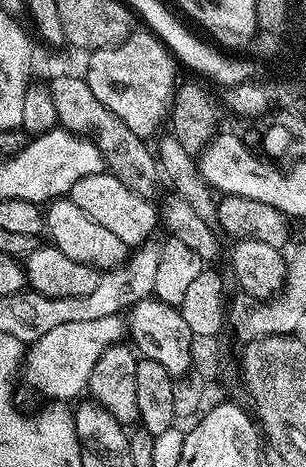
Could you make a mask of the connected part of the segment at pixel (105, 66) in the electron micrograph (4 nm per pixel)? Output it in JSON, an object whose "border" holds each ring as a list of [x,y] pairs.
{"border":[[[136,29],[125,41],[92,51],[86,59],[85,78],[89,89],[93,89],[93,97],[97,97],[97,101],[101,101],[109,113],[121,117],[121,121],[125,121],[133,133],[144,137],[154,136],[159,122],[168,118],[177,86],[177,60],[158,36],[148,29]]]}

